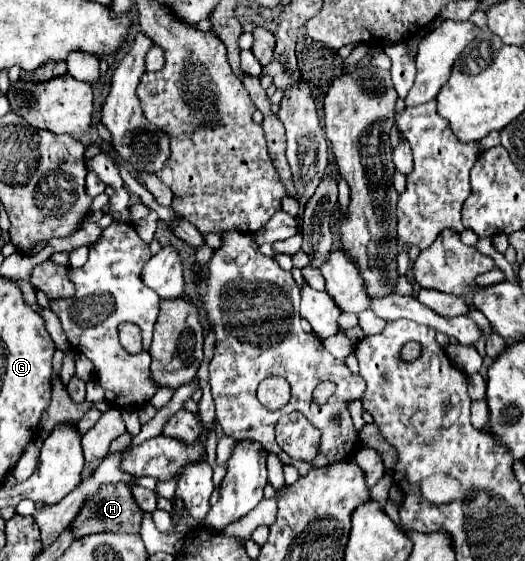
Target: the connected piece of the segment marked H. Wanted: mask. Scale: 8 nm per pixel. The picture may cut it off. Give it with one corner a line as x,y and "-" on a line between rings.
120,482
120,484
104,484
104,488
100,488
100,492
96,492
96,496
92,496
92,500
88,500
88,504
84,504
84,508
80,508
76,520
70,524
70,528
76,538
88,536
88,534
98,534
98,532
138,534
140,520
142,520
142,510
136,504
130,486

